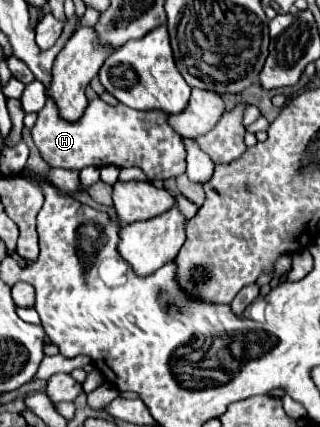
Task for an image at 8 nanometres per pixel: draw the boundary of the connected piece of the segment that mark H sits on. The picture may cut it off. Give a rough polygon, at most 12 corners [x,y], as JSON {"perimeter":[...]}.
{"perimeter":[[47,97],[31,129],[51,167],[185,173],[163,111],[89,101],[65,121]]}

